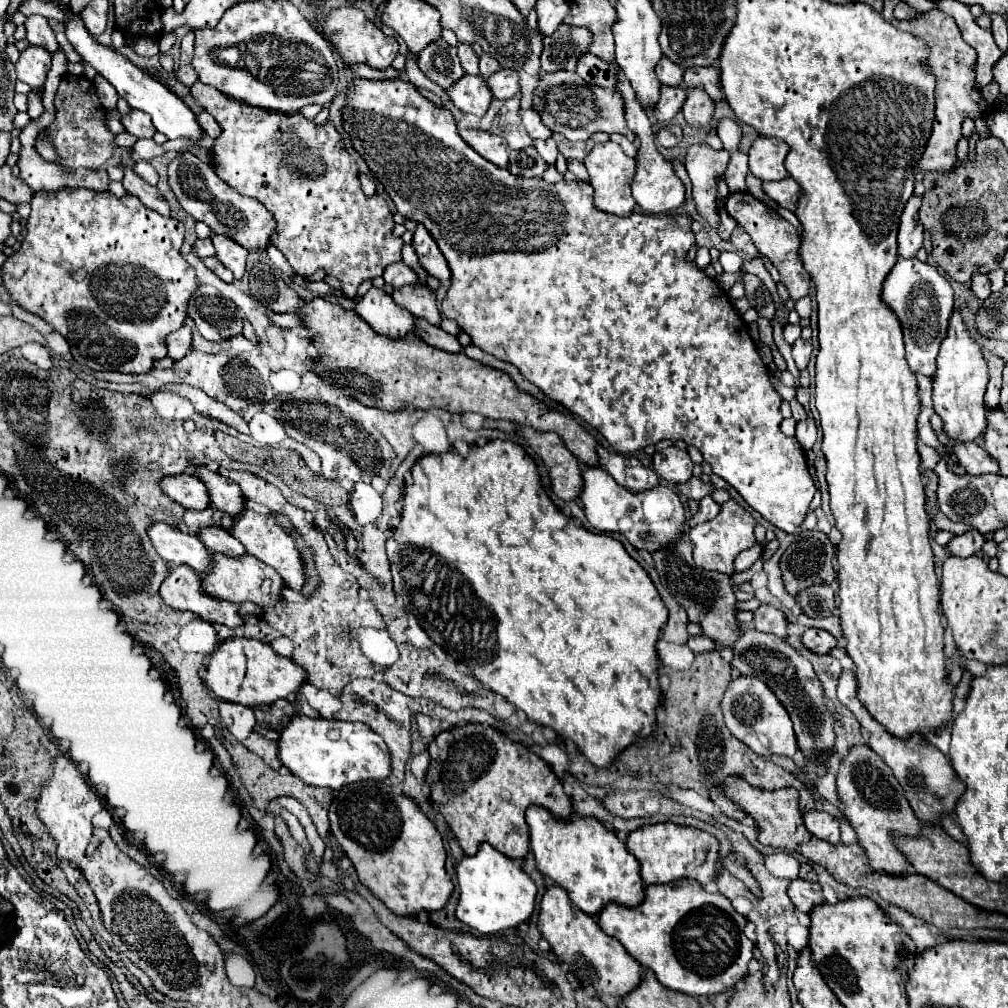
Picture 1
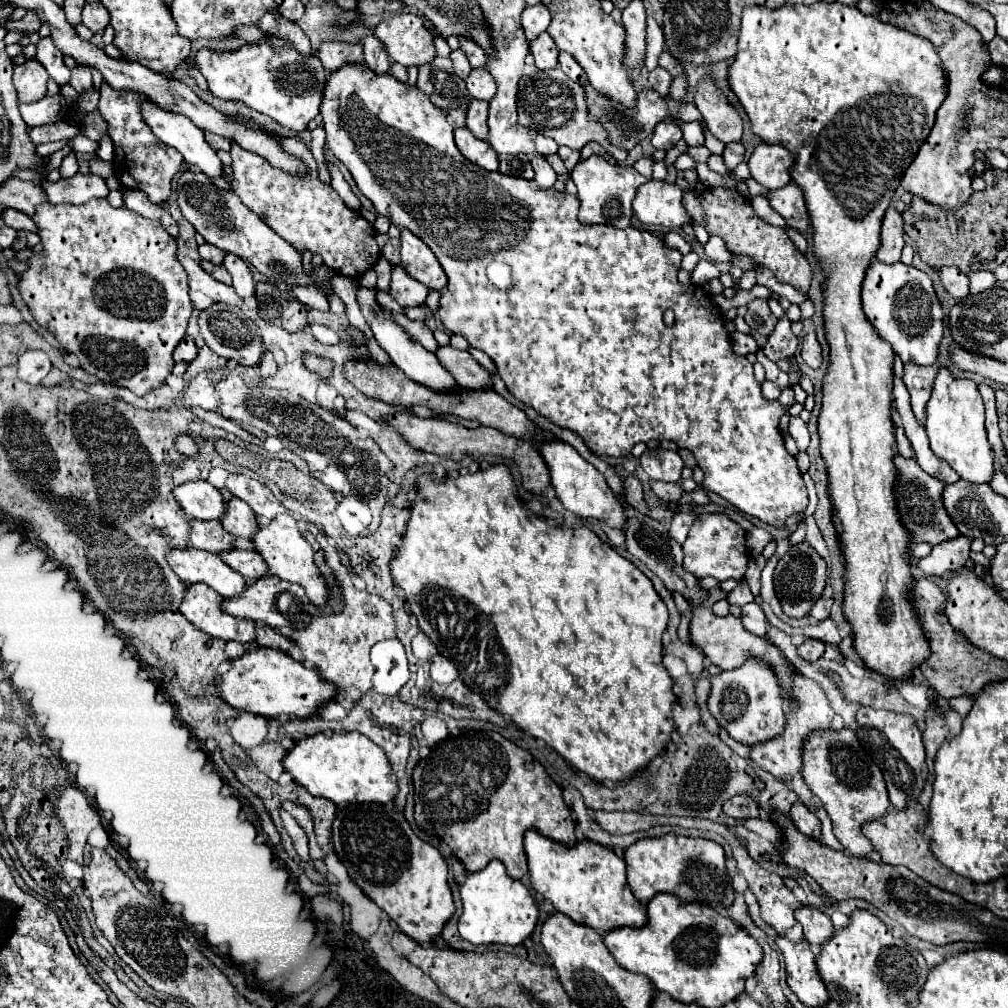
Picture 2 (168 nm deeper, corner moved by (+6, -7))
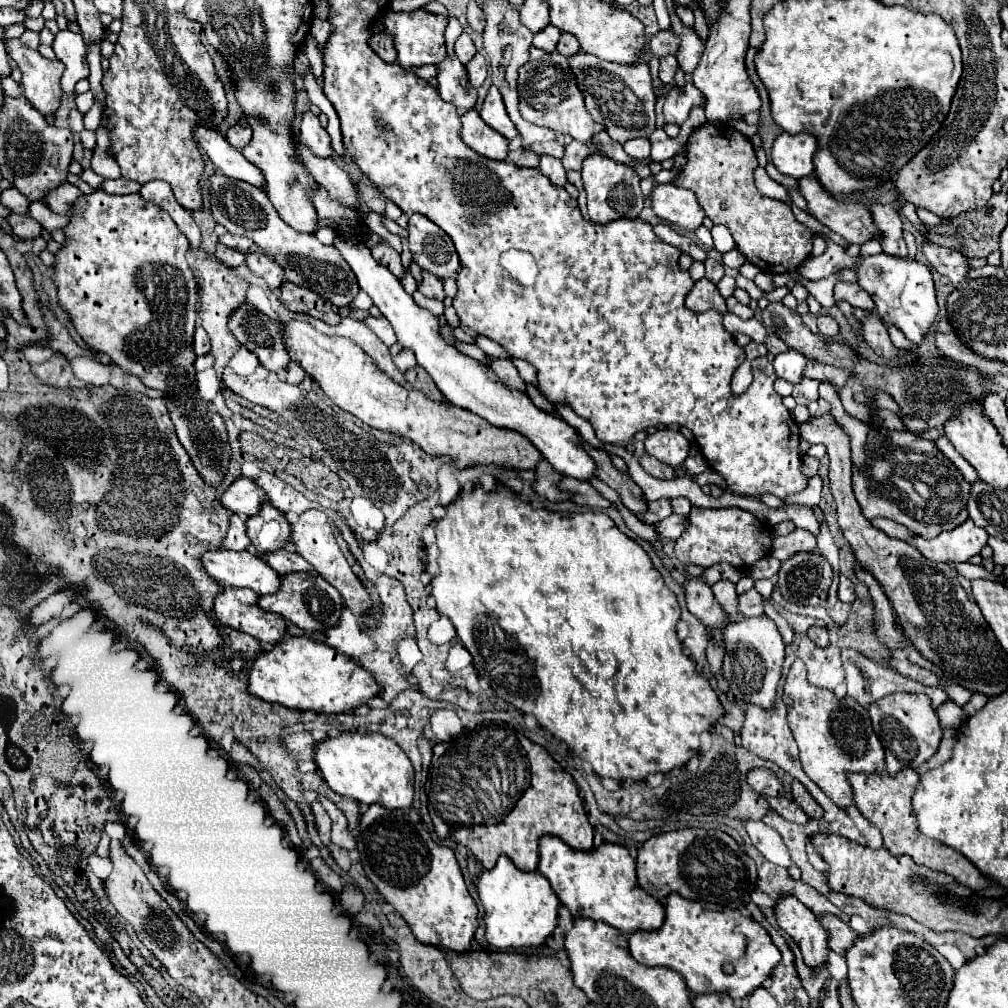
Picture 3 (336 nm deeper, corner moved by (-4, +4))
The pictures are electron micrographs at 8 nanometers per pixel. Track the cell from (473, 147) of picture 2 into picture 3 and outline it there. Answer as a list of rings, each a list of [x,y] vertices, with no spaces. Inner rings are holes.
[[[475,108],[461,116],[461,140],[471,150],[475,150],[477,154],[481,154],[485,158],[491,158],[491,160],[507,158],[509,140],[503,138],[491,126],[487,126]]]

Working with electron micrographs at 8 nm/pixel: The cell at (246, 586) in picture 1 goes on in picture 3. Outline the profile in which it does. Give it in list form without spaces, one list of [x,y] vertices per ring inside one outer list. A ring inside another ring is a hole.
[[[289,574],[283,576],[283,586],[275,594],[267,594],[259,598],[259,606],[263,610],[279,614],[281,618],[293,622],[295,626],[307,630],[307,632],[325,632],[327,628],[335,628],[341,618],[343,610],[343,598],[341,594],[319,574]]]

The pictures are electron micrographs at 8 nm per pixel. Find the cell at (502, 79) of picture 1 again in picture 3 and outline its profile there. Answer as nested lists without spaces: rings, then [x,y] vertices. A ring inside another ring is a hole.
[[[475,54],[465,64],[465,70],[467,70],[467,76],[469,76],[471,86],[475,86],[475,88],[479,88],[483,84],[483,80],[487,78],[487,64],[485,64],[485,58],[481,54]]]

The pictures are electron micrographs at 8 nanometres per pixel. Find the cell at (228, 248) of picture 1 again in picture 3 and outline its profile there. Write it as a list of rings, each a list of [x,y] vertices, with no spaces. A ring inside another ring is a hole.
[[[253,252],[253,254],[247,254],[247,266],[251,268],[253,274],[265,278],[265,282],[269,284],[269,290],[279,290],[283,280],[285,280],[285,272],[283,268],[271,260],[269,256],[261,254],[261,252]]]

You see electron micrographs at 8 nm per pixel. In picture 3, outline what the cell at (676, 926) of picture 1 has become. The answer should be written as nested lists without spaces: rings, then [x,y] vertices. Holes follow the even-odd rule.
[[[679,894],[667,898],[663,926],[653,932],[631,934],[629,948],[639,964],[665,966],[679,972],[693,994],[723,992],[733,1000],[741,1000],[757,990],[781,962],[779,948],[753,918],[717,904],[689,902]]]

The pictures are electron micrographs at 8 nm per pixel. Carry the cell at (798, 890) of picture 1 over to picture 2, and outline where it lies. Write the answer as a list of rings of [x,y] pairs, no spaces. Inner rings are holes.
[[[801,905],[795,911],[795,919],[801,923],[803,933],[807,937],[807,941],[813,947],[821,947],[831,935],[833,935],[833,923],[831,919],[825,915],[823,909],[813,907],[813,905]]]

